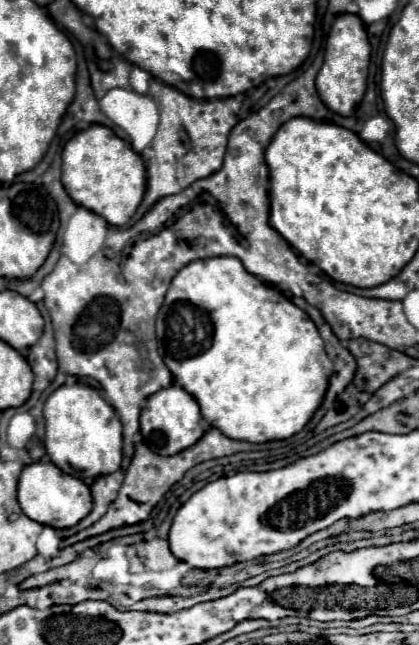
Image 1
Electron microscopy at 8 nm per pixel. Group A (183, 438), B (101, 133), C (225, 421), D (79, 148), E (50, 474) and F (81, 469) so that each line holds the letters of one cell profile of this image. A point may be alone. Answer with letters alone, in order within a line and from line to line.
A
B D
C
E
F

